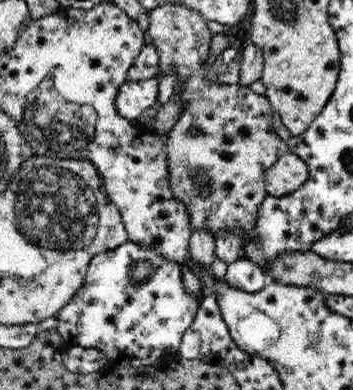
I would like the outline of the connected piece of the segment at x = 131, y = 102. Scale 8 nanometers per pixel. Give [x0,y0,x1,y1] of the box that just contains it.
[116,77,159,121]

